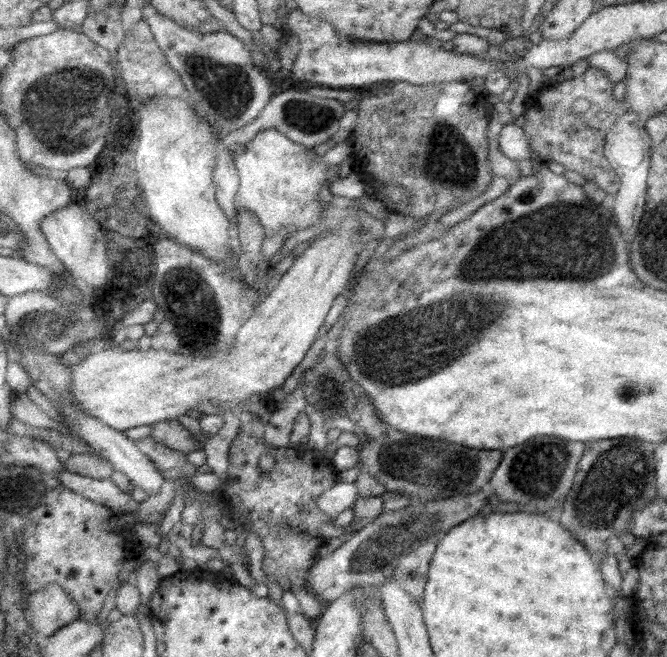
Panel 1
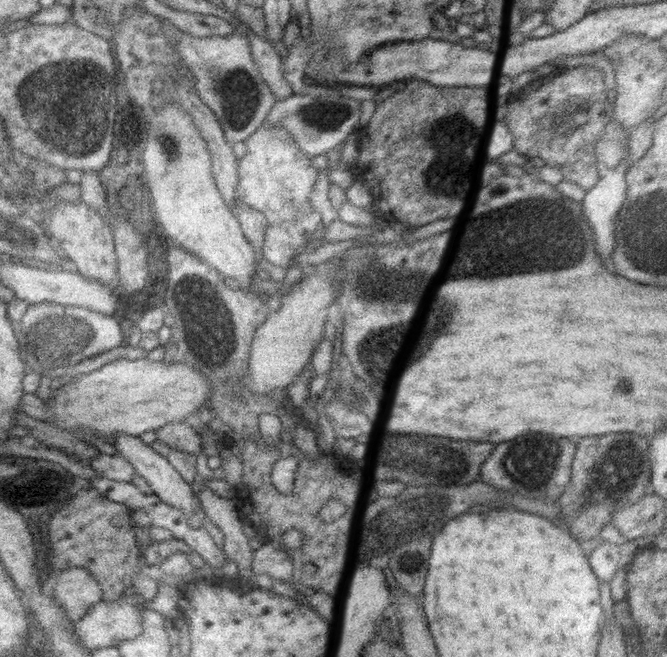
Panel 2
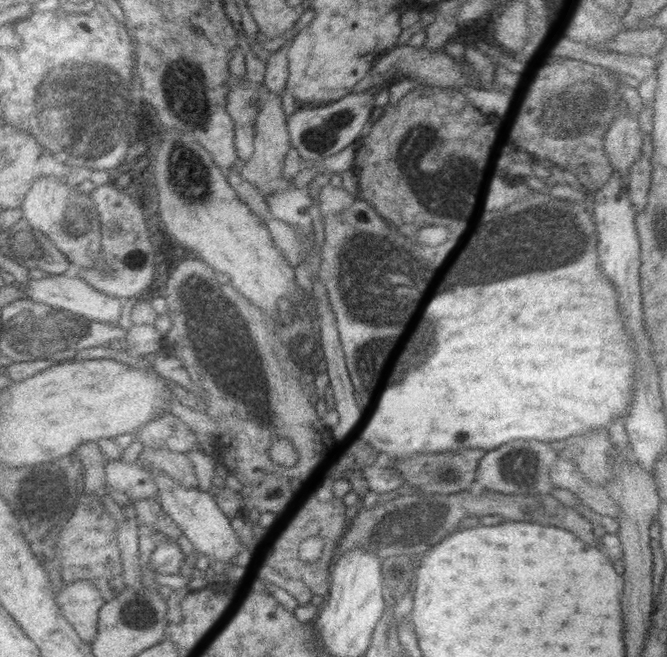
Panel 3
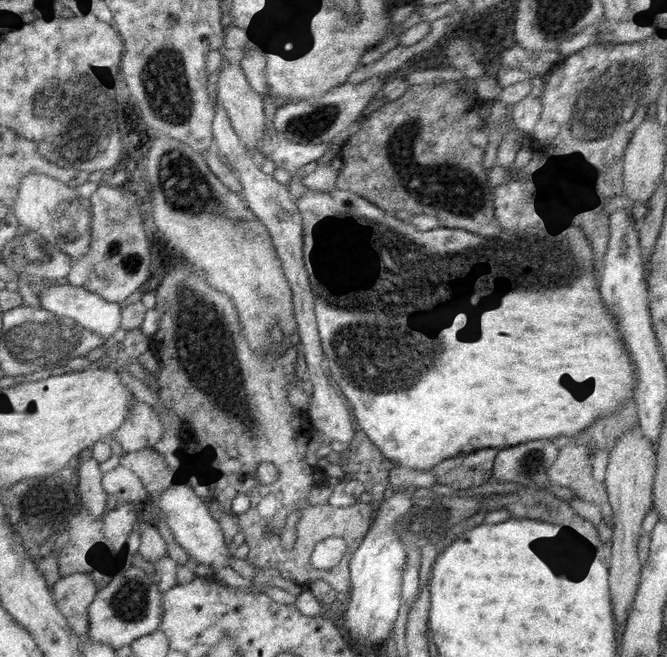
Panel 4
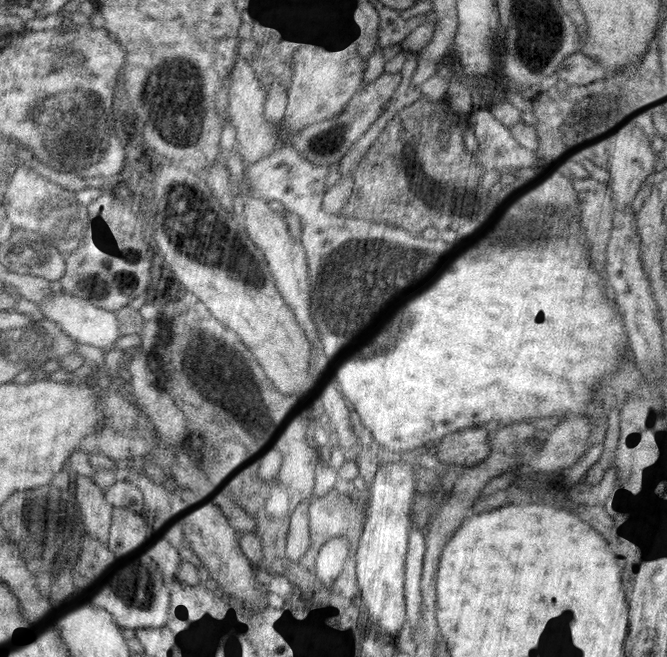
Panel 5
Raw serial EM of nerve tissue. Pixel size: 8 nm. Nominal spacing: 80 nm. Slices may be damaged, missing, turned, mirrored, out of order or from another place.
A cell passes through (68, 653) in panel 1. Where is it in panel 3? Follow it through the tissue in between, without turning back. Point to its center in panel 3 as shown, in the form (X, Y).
(133, 622)

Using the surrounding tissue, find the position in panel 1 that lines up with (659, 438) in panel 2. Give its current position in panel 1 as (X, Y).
(660, 440)

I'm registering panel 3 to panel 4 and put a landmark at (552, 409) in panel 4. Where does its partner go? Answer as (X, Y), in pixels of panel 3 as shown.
(535, 408)

